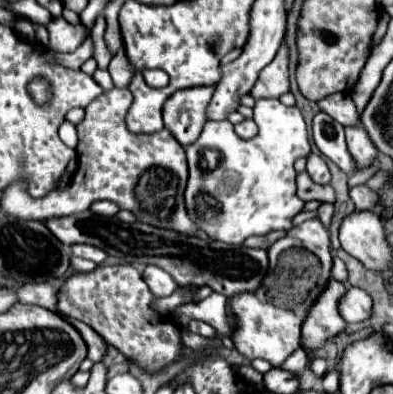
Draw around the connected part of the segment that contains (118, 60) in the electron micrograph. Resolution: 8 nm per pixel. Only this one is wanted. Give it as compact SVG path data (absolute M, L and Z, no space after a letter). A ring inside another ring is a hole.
M119 48L115 52L113 64L109 64L107 70L109 70L109 74L111 74L111 78L113 78L113 82L115 82L117 88L127 88L129 82L131 82L131 78L133 78L133 74L135 74L135 68L131 66L131 62L129 62L129 58L127 58L127 54L125 54L123 48Z

